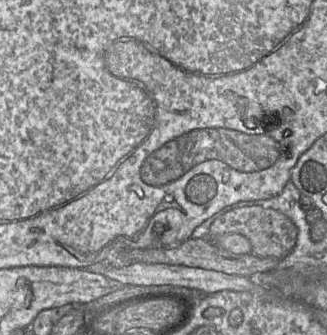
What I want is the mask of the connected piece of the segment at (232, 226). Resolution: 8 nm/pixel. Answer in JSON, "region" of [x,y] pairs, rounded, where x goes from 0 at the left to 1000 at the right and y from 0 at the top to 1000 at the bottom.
{"region":[[[752,615],[703,627],[664,651],[642,675],[630,710],[661,713],[682,699],[737,699],[768,728],[768,758],[792,767],[862,773],[902,737],[911,684],[862,633],[801,615]]]}

